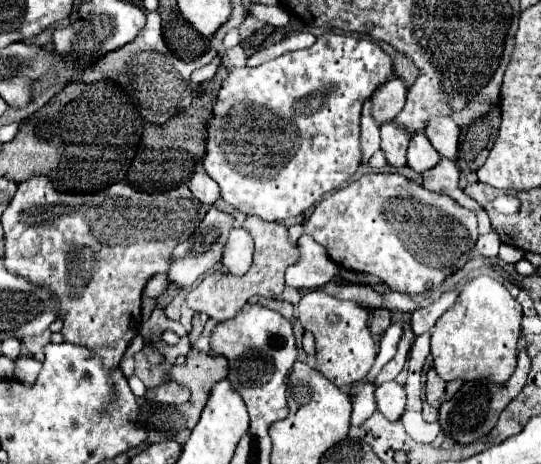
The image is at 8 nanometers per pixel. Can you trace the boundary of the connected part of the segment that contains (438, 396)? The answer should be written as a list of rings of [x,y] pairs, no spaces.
[[[430,368],[428,372],[428,380],[426,380],[426,396],[428,396],[428,404],[434,408],[440,408],[448,398],[452,398],[462,386],[462,380],[454,380],[454,382],[444,382],[434,368]]]

